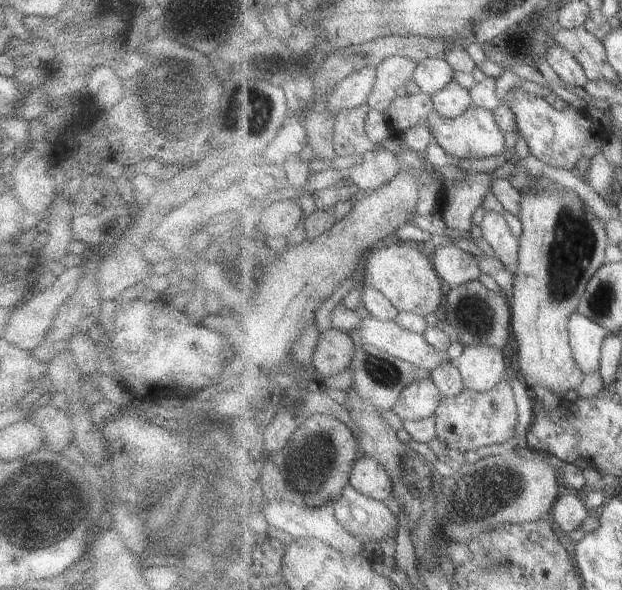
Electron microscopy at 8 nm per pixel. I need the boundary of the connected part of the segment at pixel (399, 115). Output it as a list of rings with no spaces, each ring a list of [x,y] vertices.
[[[424,91],[410,97],[398,97],[390,108],[385,110],[389,119],[393,141],[396,142],[407,129],[429,124],[431,113],[436,111],[433,95]]]

